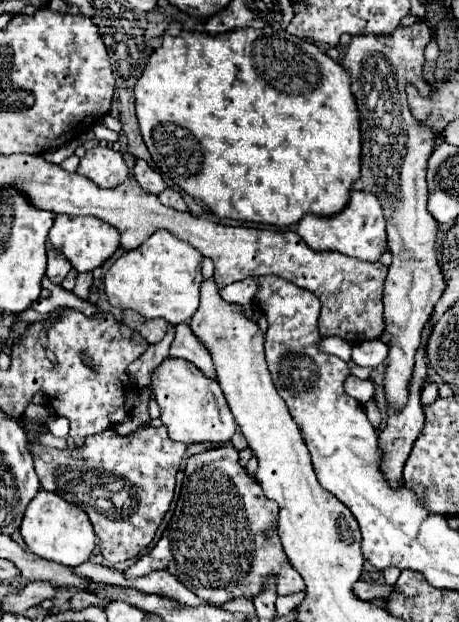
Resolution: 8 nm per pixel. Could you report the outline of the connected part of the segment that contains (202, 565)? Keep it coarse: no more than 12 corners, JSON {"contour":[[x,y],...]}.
{"contour":[[223,446],[187,460],[153,550],[211,606],[303,590],[277,506]]}

